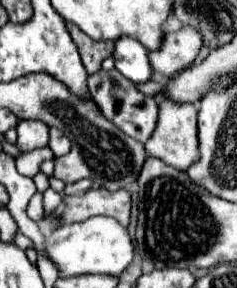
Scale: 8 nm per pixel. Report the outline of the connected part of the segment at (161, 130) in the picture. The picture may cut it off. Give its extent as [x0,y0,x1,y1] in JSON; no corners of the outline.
[145,99,199,171]

